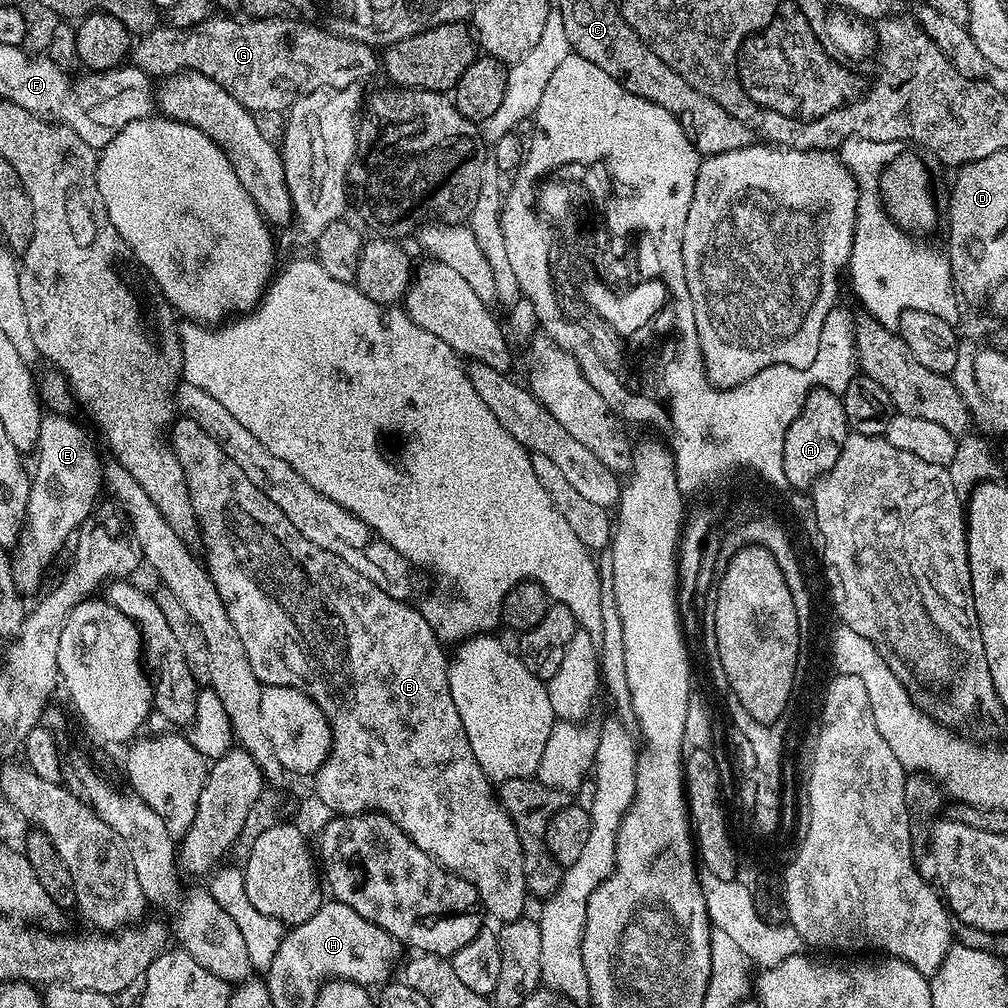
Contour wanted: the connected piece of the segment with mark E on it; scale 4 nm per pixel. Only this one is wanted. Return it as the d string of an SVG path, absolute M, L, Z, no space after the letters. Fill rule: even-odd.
M44 414L40 418L40 457L36 460L36 472L34 468L30 476L32 489L28 499L28 516L24 519L24 527L19 529L18 539L11 553L14 582L16 589L22 594L41 591L40 583L44 580L44 571L51 566L52 559L63 550L64 543L73 539L82 521L93 515L100 492L102 496L102 460L96 457L96 448L92 445L91 438L74 421L65 419L68 418L62 414Z

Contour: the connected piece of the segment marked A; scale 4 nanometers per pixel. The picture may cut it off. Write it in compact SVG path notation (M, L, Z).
M814 387L808 391L806 402L802 406L802 410L798 414L798 418L794 418L794 422L790 422L790 430L786 430L786 438L784 439L784 483L792 490L808 490L816 483L820 477L824 476L833 466L834 462L838 462L838 454L842 454L842 446L846 442L846 438L850 434L848 419L846 418L846 410L844 409L843 399L837 393L830 391L828 388Z

